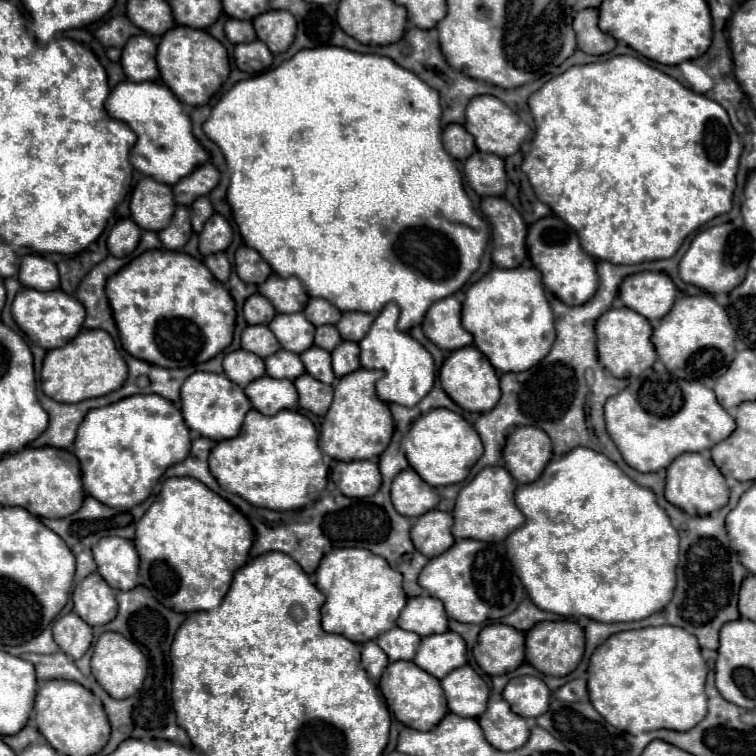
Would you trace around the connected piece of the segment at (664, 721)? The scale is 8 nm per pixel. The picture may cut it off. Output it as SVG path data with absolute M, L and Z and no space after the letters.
M662 625L622 631L608 637L590 657L588 665L588 693L594 709L616 729L640 735L644 731L654 729L674 729L688 731L696 723L700 723L706 715L706 661L700 655L698 641L694 635L680 627Z

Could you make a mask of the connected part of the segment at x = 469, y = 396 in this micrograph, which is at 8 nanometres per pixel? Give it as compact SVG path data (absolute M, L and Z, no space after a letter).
M462 347L450 353L450 357L444 361L440 369L440 383L442 389L466 411L490 411L500 399L500 385L498 385L498 373L494 367L490 367L490 361L478 351L476 347Z

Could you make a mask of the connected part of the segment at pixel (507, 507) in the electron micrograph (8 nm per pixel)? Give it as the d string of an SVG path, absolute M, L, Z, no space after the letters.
M494 465L482 469L468 485L460 489L456 497L456 505L452 511L452 535L456 539L478 539L486 543L498 543L506 539L514 529L518 529L524 523L524 515L514 503L514 491L516 483L504 467Z

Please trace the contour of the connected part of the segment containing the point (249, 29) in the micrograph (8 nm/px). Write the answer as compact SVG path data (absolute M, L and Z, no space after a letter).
M228 19L224 25L224 33L230 43L246 43L254 41L256 33L250 21L238 21L238 19Z

